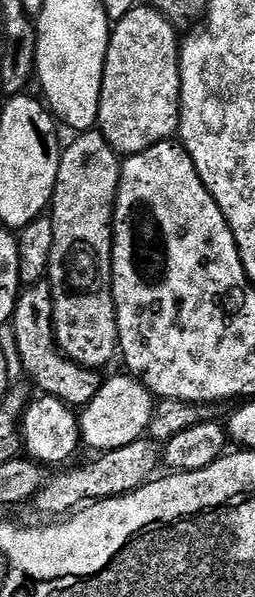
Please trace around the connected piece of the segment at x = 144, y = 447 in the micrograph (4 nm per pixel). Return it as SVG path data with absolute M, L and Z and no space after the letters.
M140 439L129 446L121 446L94 456L94 461L82 469L69 469L48 478L35 496L37 509L45 519L61 519L82 508L86 502L106 501L109 497L123 497L134 489L149 484L157 469L159 449L152 440Z

